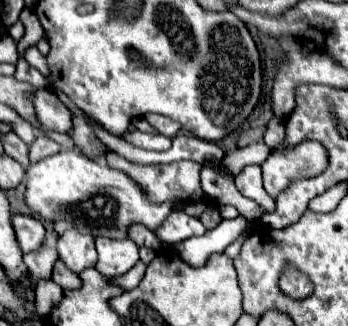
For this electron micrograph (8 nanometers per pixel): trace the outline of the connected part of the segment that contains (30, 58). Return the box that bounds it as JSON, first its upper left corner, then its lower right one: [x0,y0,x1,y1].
[24,46,48,76]

